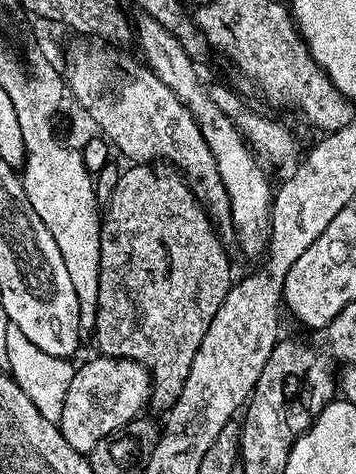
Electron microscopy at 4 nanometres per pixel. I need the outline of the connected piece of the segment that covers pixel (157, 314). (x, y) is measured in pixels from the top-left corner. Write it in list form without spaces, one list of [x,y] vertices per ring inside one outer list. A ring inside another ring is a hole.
[[[131,164],[120,174],[113,188],[113,196],[105,204],[102,211],[100,228],[100,286],[97,288],[96,324],[93,338],[99,345],[98,353],[113,358],[127,358],[147,367],[151,374],[150,405],[155,405],[160,412],[171,409],[172,404],[181,396],[181,388],[185,388],[185,380],[189,380],[189,368],[193,368],[193,356],[197,356],[197,348],[201,348],[201,340],[205,340],[205,332],[209,332],[209,324],[213,324],[213,316],[217,316],[217,308],[231,291],[231,262],[227,259],[227,250],[219,239],[216,223],[207,213],[202,202],[187,185],[186,178],[170,164]]]

